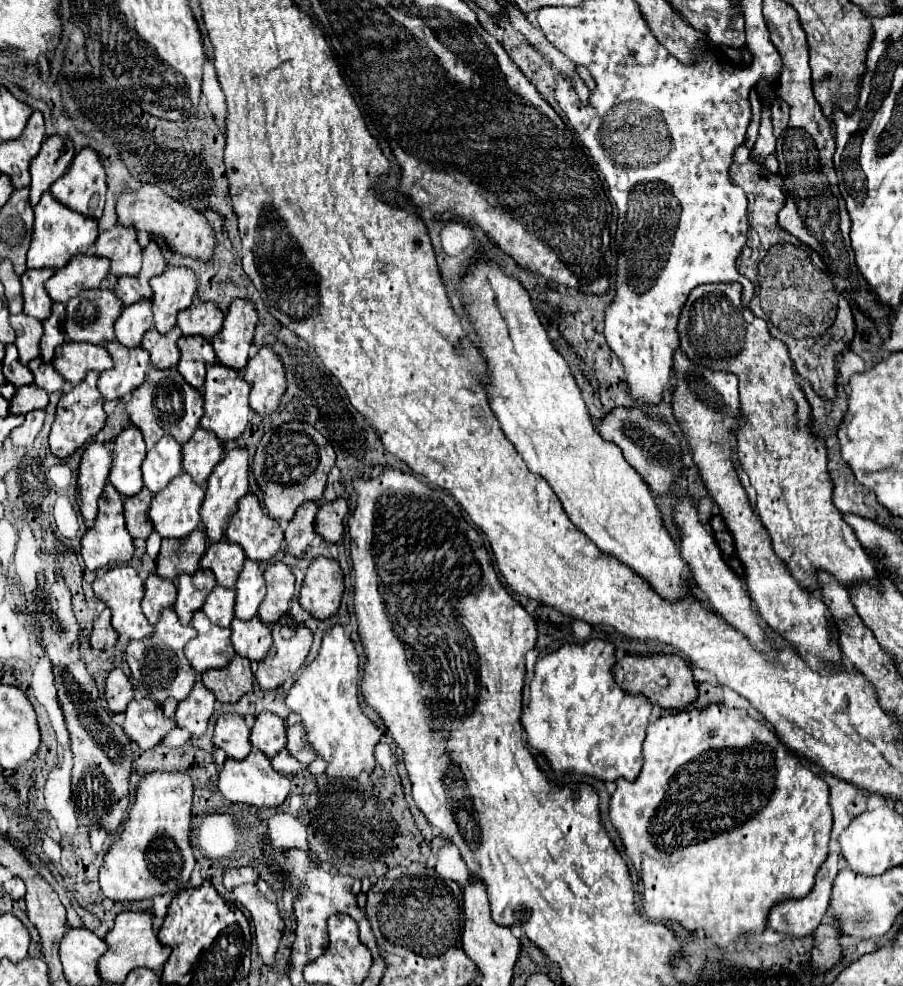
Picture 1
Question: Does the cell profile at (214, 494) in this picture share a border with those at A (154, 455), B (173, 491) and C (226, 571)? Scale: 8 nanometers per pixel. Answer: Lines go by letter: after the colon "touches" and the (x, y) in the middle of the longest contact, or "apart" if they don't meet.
A: apart
B: touches (201, 505)
C: touches (216, 542)

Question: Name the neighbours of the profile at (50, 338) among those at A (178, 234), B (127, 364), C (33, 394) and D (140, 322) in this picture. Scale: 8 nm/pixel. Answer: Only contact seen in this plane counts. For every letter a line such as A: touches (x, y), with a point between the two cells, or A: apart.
A: apart
B: apart
C: apart
D: apart

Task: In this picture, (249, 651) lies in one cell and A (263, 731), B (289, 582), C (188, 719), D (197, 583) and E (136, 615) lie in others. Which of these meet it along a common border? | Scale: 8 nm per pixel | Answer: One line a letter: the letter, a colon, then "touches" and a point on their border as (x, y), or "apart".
A: apart
B: touches (263, 621)
C: apart
D: apart
E: apart

